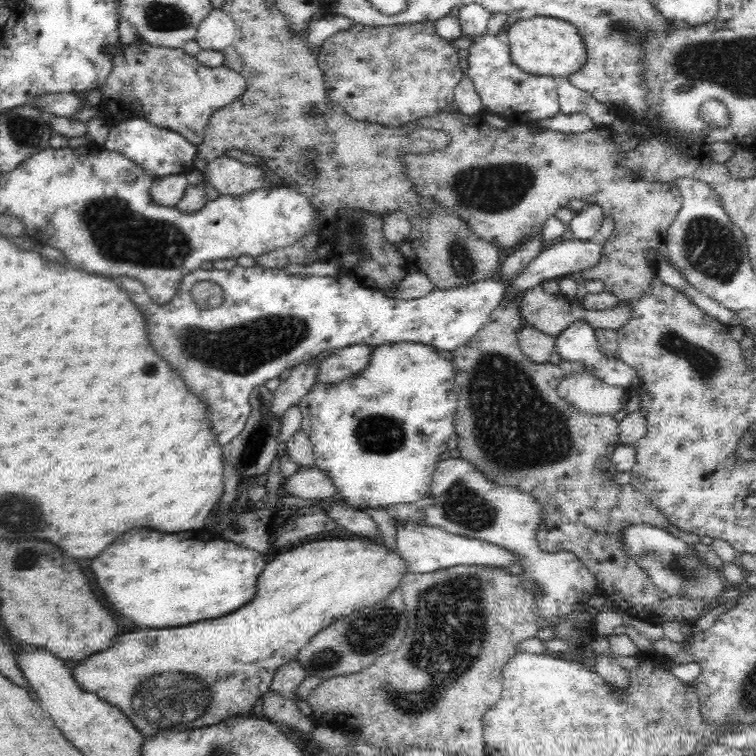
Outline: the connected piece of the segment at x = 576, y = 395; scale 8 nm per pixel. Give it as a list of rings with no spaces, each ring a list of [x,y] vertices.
[[[584,370],[564,377],[558,383],[557,393],[572,407],[588,415],[613,417],[625,408],[625,390],[613,388]]]

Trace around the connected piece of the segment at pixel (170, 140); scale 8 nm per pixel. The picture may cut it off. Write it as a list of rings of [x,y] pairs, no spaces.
[[[140,118],[112,125],[105,149],[118,152],[125,159],[132,160],[152,178],[189,173],[194,170],[197,152],[197,146],[185,140],[179,133],[153,126]]]

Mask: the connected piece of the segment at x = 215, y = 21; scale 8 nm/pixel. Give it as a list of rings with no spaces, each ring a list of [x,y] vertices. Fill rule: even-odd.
[[[213,7],[210,14],[198,24],[195,41],[202,50],[225,52],[236,35],[236,25],[232,17],[222,7]]]

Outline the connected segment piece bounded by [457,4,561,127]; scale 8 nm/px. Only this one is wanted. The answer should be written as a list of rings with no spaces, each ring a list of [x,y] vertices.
[[[467,4],[459,8],[460,21],[460,37],[466,37],[470,40],[467,56],[467,70],[465,73],[474,83],[476,93],[480,95],[480,100],[483,104],[484,113],[492,114],[506,120],[509,126],[520,125],[527,126],[529,124],[540,122],[540,120],[550,120],[558,118],[561,113],[559,105],[559,94],[557,93],[558,80],[552,76],[532,75],[518,68],[511,61],[511,54],[494,54],[494,50],[488,50],[484,35],[492,35],[488,32],[488,20],[491,17],[491,12],[481,4]]]

